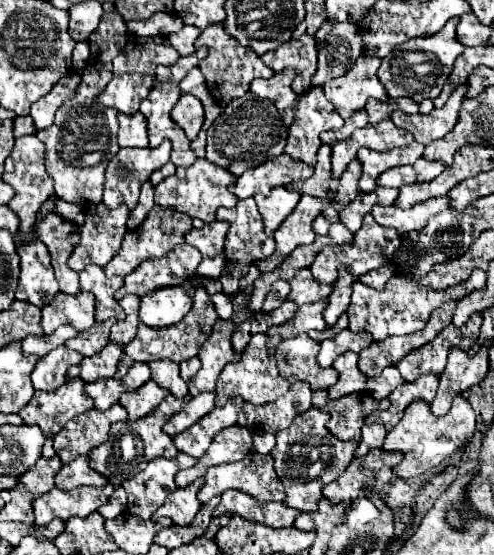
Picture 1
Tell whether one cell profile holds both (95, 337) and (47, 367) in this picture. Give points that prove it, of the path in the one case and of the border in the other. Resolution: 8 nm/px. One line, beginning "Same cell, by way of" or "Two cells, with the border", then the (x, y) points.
Two cells, with the border (65, 344), (69, 349), (72, 349), (73, 351), (78, 351), (81, 355), (84, 355), (84, 357)

